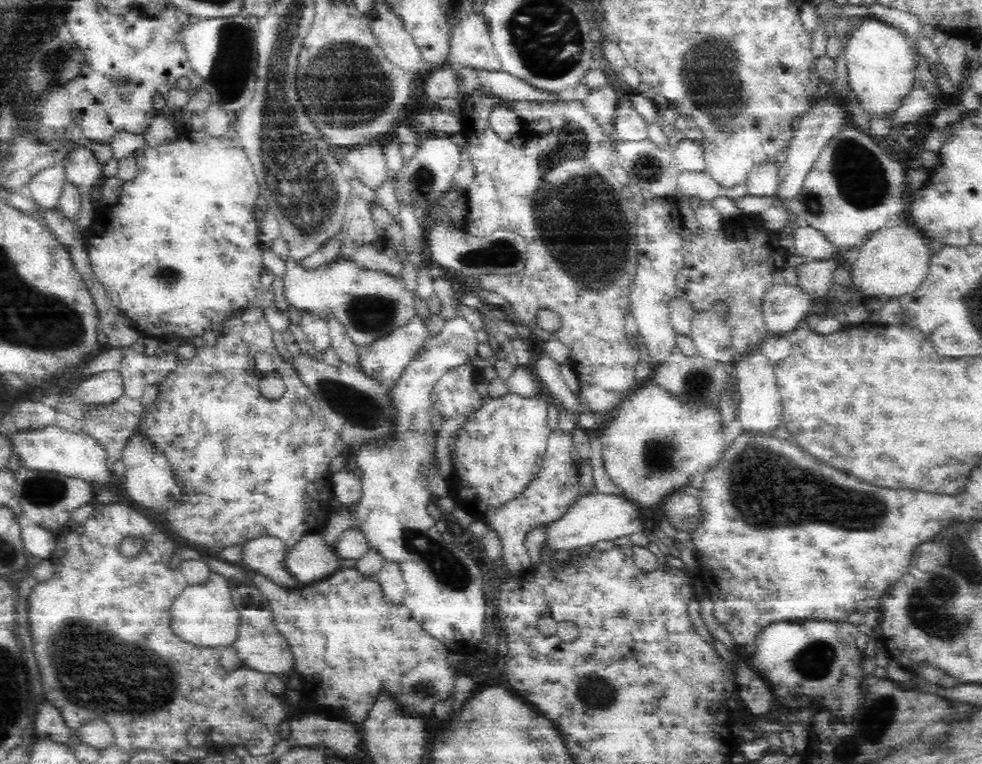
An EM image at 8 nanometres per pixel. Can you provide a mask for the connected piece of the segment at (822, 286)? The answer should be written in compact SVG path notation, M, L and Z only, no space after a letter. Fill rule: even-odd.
M838 253L836 258L828 261L811 260L797 267L799 284L803 284L815 294L824 295L832 285L832 269L844 264L847 264L847 260L842 253Z

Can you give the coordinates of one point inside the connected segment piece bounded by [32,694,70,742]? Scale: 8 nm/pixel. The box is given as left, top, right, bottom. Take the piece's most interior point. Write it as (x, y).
(49, 721)

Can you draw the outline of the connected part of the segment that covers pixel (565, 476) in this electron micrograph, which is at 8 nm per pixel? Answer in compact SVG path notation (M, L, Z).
M559 427L551 429L544 454L540 456L540 466L532 474L532 478L524 484L524 488L504 502L486 502L482 511L478 512L478 520L484 522L486 530L492 531L494 537L500 542L506 564L515 576L520 576L533 566L524 543L528 532L536 530L550 520L556 520L580 496L578 465L571 459L571 446L571 437L568 433Z

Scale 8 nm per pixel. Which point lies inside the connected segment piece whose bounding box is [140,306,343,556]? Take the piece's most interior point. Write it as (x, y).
(250, 466)

